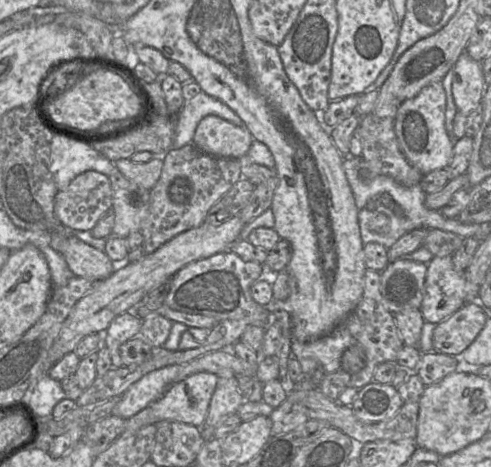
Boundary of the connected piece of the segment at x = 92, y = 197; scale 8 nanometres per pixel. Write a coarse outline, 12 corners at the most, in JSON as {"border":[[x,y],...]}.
{"border":[[86,171],[55,196],[69,231],[112,209],[108,176]]}

